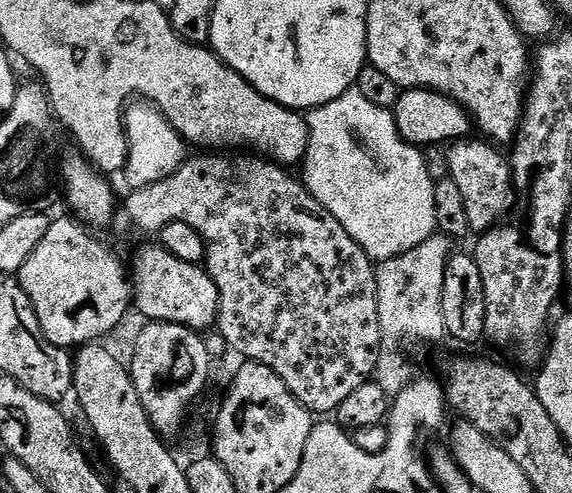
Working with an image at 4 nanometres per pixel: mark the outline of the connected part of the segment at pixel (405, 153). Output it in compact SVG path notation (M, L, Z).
M354 87L344 92L338 99L332 100L331 103L321 105L317 109L312 110L308 114L307 120L309 122L309 146L305 152L305 160L303 162L303 168L305 168L303 184L309 196L340 226L345 236L349 238L350 242L368 260L374 263L394 261L396 257L401 257L407 251L419 247L419 243L423 243L428 237L432 237L438 232L437 193L433 190L433 177L429 174L429 165L421 158L422 150L418 146L410 145L404 139L397 136L397 124L390 110L384 109L383 107L376 107L373 103L369 103Z

